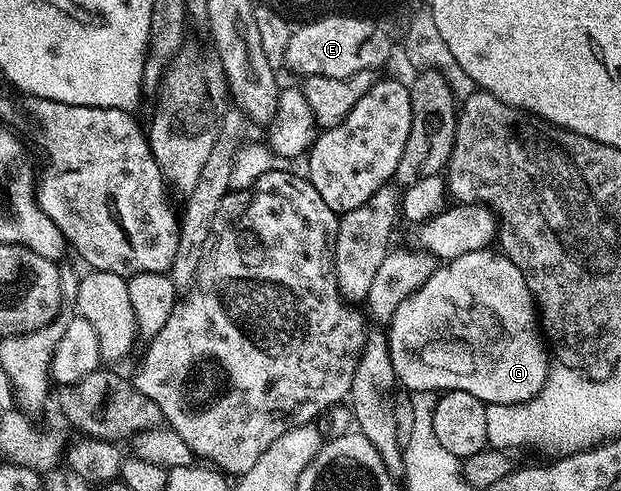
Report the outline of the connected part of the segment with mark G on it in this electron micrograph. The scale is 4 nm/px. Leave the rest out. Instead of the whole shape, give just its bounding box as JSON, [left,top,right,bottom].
[386,250,552,405]

